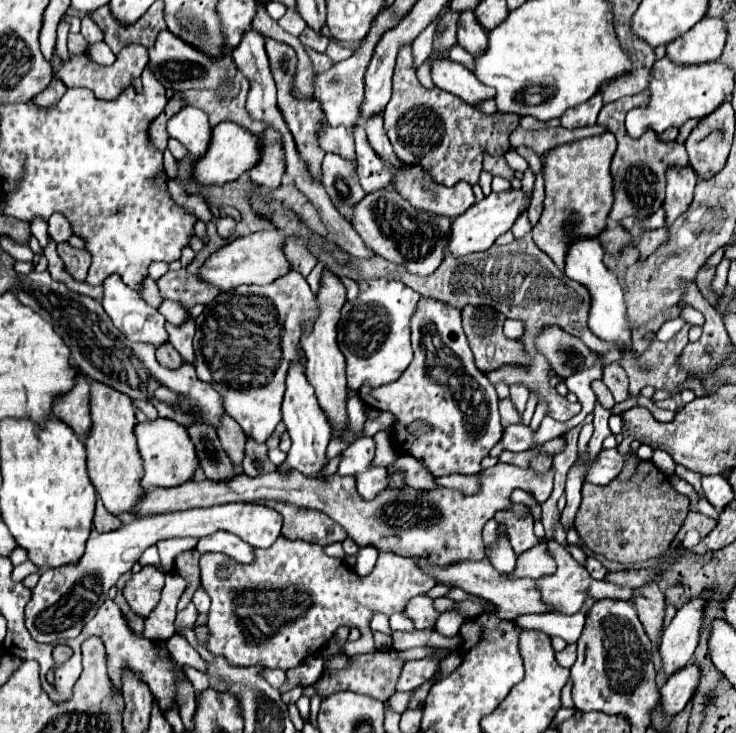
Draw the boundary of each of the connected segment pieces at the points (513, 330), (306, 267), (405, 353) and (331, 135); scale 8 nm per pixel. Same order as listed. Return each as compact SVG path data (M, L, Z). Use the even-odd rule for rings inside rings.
M506 320L504 322L504 334L508 338L520 338L524 334L524 322L522 320Z
M286 238L284 252L286 252L288 260L292 262L292 268L294 268L294 270L298 270L302 276L308 276L308 274L310 274L310 270L314 268L314 264L316 264L314 256L306 250L306 246L304 246L304 242L302 242L302 240Z
M356 278L360 294L342 306L338 324L338 348L346 358L348 388L358 392L364 384L384 386L402 376L410 366L414 352L410 346L410 318L418 306L420 294L398 280Z
M328 126L320 136L320 146L324 152L338 154L346 160L356 160L354 158L354 138L344 126L338 126L338 128Z

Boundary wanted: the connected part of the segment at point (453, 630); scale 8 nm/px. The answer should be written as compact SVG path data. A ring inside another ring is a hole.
M444 612L440 614L440 618L436 620L434 626L435 631L445 637L453 637L457 635L460 626L462 625L462 616L456 614L456 612Z

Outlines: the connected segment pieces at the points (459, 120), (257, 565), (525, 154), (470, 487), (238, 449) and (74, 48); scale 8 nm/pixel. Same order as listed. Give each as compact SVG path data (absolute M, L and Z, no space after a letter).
M402 46L394 70L394 90L392 98L384 108L384 126L386 134L394 146L396 156L404 164L416 164L426 168L432 174L434 182L450 186L456 182L478 184L482 172L484 152L488 154L506 154L510 150L508 136L518 126L516 114L484 114L458 96L448 94L440 88L424 88L416 78L416 66L412 58L412 48Z
M282 536L266 550L256 550L254 564L236 564L224 554L204 554L200 558L202 568L202 586L212 598L206 648L214 656L222 656L232 666L264 666L264 668L280 668L288 670L298 666L306 656L316 654L328 642L328 638L340 626L354 626L361 632L357 641L347 641L343 651L349 657L356 654L370 653L377 650L374 645L370 620L374 614L392 616L394 612L402 612L406 602L418 594L426 594L430 588L438 584L436 578L424 574L410 558L402 558L396 554L380 554L372 574L360 578L354 570L346 568L342 560L330 558L324 554L322 546L308 544L302 540L284 540Z
M518 146L516 152L528 162L528 166L530 166L530 170L532 170L534 174L542 168L542 158L540 158L532 148L528 148L528 146Z
M480 473L472 476L451 474L436 478L439 486L460 490L460 492L476 492L480 489Z
M224 414L224 418L222 418L222 424L218 428L218 438L220 438L224 450L228 452L230 460L238 468L240 462L242 462L242 456L244 456L244 440L246 440L246 436L244 436L242 428L238 426L238 422L234 422L228 414Z
M70 34L68 36L68 50L70 50L70 54L82 54L86 50L86 46L88 44L86 44L82 34Z

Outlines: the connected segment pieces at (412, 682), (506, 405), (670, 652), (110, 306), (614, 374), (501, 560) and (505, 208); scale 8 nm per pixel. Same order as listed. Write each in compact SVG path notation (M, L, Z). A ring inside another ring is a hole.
M422 658L422 660L412 660L406 662L400 674L400 680L396 684L398 692L410 692L416 690L422 682L430 680L440 668L440 660L434 658Z
M506 398L506 400L500 400L500 416L502 416L502 426L508 426L508 424L516 424L520 422L520 414L516 412L514 404Z
M706 588L698 598L692 598L688 604L684 604L672 622L662 632L662 642L658 654L662 656L662 666L666 676L672 676L680 668L684 668L700 642L700 630L702 630L702 610L710 604L712 588Z
M116 274L104 280L104 300L102 300L102 306L104 306L106 314L112 318L114 326L122 334L126 334L126 338L130 342L146 342L146 344L152 344L156 348L164 346L168 342L168 334L166 334L166 328L164 328L164 322L166 322L164 316L156 308L148 306L144 302L144 298L138 292L134 292L132 288L128 288L122 282L122 278L118 278Z
M612 362L610 366L604 368L602 382L608 386L616 402L624 402L628 398L628 376L618 362Z
M500 528L502 534L498 538L498 544L494 548L490 548L490 562L492 566L498 570L498 572L504 572L504 574L510 574L516 566L516 556L514 556L514 550L508 542L508 536L506 536L506 530Z
M512 188L512 190L500 192L500 194L492 192L482 202L474 204L470 210L466 210L462 216L458 216L452 222L452 238L450 238L450 244L448 244L448 252L452 252L454 256L464 256L464 254L488 250L498 236L506 234L512 228L516 218L522 212L526 212L528 206L530 206L530 198L522 190Z

